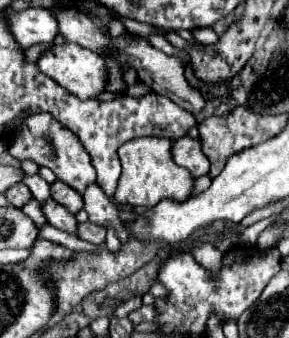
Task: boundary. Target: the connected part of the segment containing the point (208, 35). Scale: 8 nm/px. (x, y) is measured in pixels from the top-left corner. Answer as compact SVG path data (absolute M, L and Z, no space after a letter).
M200 28L200 30L194 30L194 38L204 44L204 46L214 46L218 42L218 36L212 28Z

